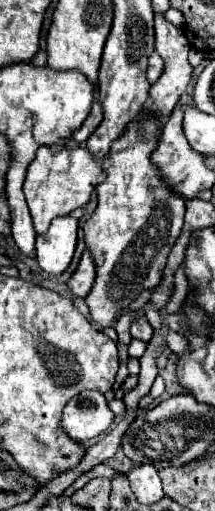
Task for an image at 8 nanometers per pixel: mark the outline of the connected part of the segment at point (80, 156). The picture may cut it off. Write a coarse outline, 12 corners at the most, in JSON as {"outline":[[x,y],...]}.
{"outline":[[40,146],[24,196],[36,232],[106,178],[86,146]]}

